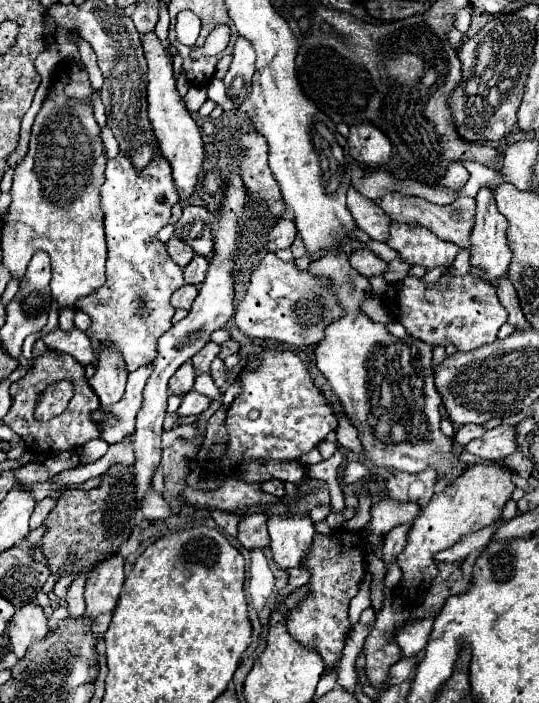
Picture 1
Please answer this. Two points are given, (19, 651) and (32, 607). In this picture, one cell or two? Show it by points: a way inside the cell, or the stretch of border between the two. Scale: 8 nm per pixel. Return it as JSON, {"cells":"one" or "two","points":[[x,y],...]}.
{"cells":"one","points":[[24,629]]}

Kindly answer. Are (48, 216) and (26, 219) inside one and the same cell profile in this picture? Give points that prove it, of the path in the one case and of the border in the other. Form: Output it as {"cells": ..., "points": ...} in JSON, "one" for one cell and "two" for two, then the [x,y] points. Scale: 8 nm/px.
{"cells":"one","points":[[37,220]]}

